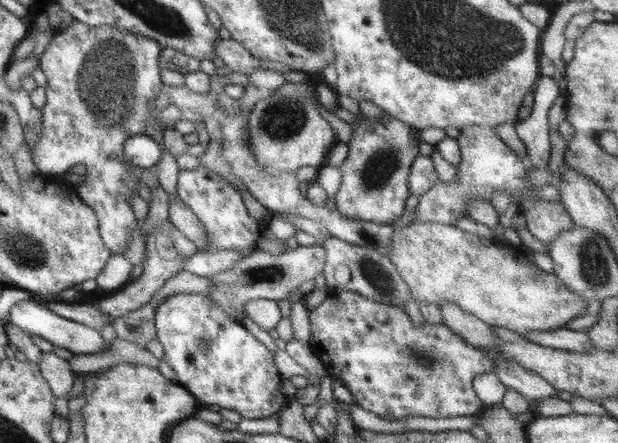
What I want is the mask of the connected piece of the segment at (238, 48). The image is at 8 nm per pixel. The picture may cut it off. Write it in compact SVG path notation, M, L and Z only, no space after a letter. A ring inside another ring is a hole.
M228 38L216 45L216 56L224 61L224 65L232 72L254 73L254 70L262 70L262 61L254 58L250 52L246 51L242 44L232 38Z

